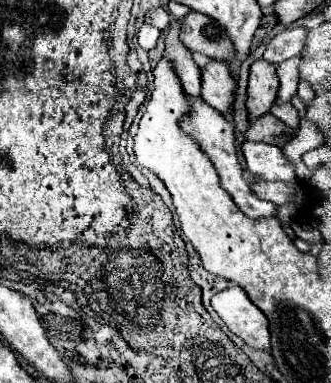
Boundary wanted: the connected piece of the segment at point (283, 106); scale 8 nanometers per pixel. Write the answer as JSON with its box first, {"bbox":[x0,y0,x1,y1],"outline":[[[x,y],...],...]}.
{"bbox":[271,103,299,129],"outline":[[[275,103],[271,107],[271,113],[275,117],[279,117],[287,127],[291,127],[291,129],[299,127],[299,115],[297,115],[297,111],[295,111],[295,107],[291,103]]]}

